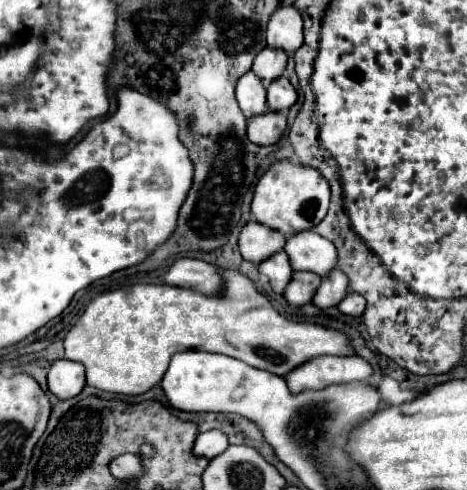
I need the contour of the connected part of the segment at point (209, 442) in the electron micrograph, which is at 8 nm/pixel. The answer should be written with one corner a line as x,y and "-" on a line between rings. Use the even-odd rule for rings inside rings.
205,431
205,433
199,433
193,453
197,457
213,459
213,457
221,455
227,447
229,447
229,439
223,431

